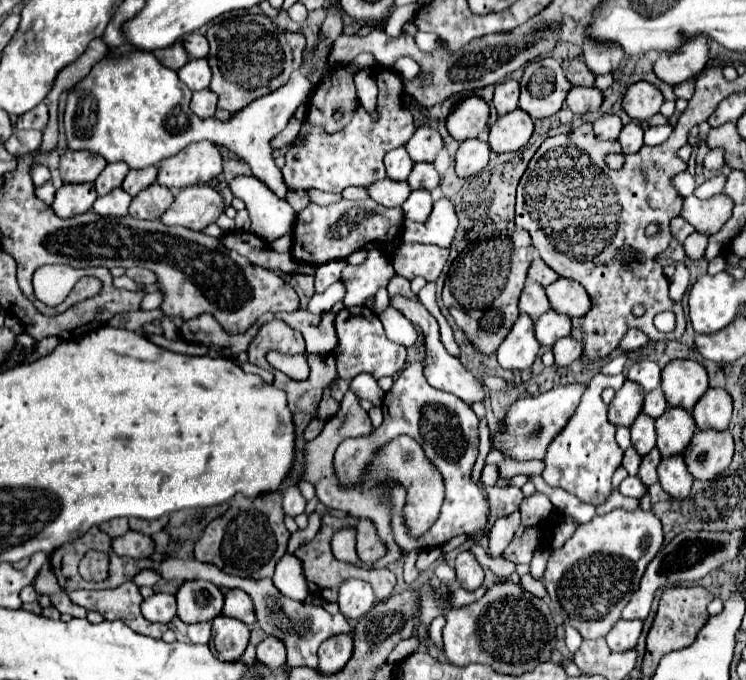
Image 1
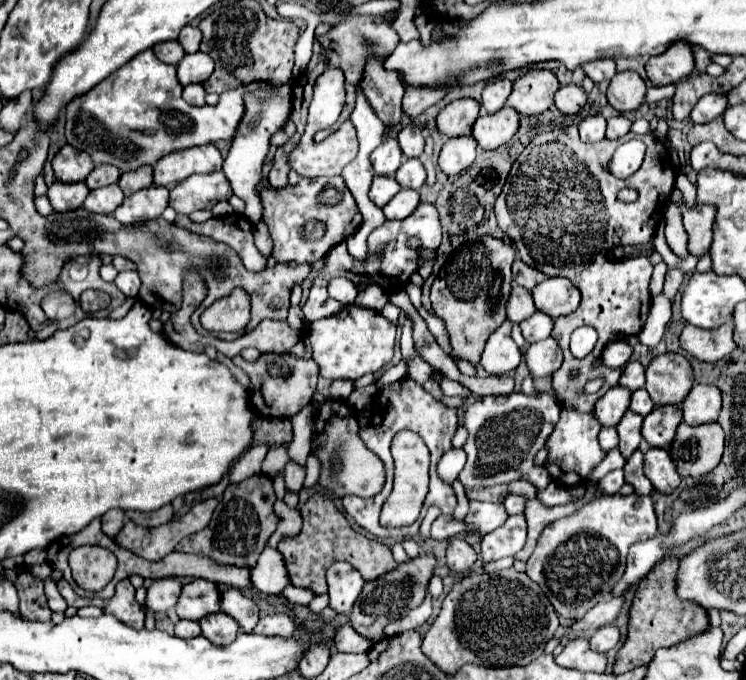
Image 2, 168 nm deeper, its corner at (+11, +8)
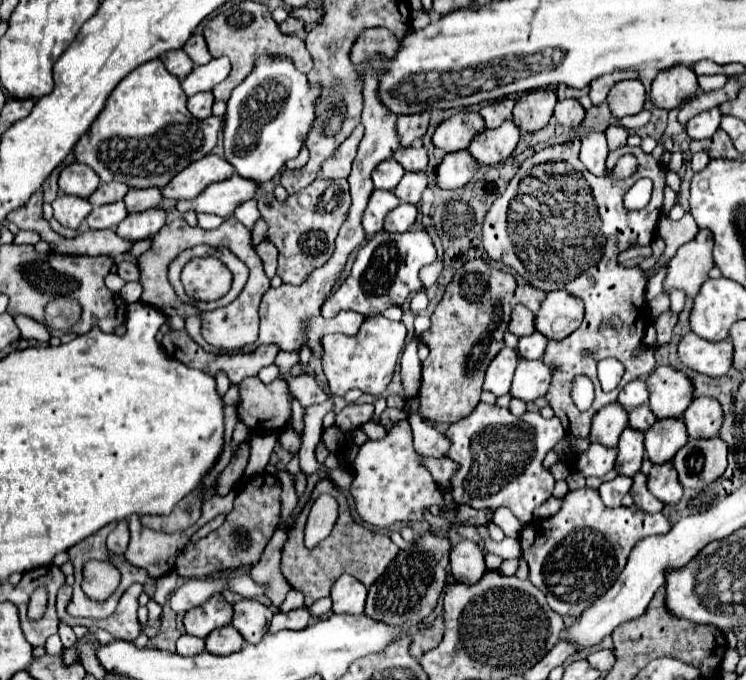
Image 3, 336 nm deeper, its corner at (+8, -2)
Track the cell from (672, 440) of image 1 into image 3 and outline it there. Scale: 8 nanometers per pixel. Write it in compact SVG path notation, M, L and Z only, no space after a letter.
M681 418L657 420L645 432L645 452L653 464L671 462L671 458L687 444L687 430Z

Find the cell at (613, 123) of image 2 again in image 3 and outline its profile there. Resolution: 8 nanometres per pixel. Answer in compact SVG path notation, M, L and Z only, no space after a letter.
M609 126L609 128L605 130L605 136L607 136L609 150L617 150L617 148L621 148L621 146L627 144L629 132L627 132L623 126Z

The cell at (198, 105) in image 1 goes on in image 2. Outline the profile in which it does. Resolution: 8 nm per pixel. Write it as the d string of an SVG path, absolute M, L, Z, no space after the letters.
M188 84L188 86L184 86L182 98L188 104L192 104L192 106L204 106L206 104L204 102L204 96L206 96L206 92L204 92L204 86L202 84Z

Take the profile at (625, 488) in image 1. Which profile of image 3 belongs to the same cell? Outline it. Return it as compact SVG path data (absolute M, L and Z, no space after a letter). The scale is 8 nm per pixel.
M617 476L615 480L611 482L603 482L599 486L599 492L601 492L601 500L605 506L609 508L617 508L623 500L623 496L631 490L631 484L633 480L629 476Z

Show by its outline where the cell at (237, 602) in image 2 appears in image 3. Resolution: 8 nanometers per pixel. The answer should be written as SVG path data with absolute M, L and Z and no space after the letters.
M241 600L233 606L233 610L235 610L235 616L231 624L239 630L239 634L251 644L261 642L261 638L269 630L273 612L257 600Z

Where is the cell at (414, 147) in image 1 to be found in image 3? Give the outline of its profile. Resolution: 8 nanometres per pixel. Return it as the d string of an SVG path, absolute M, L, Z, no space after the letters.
M399 148L393 158L407 170L407 172L423 172L427 168L427 150L421 148Z

